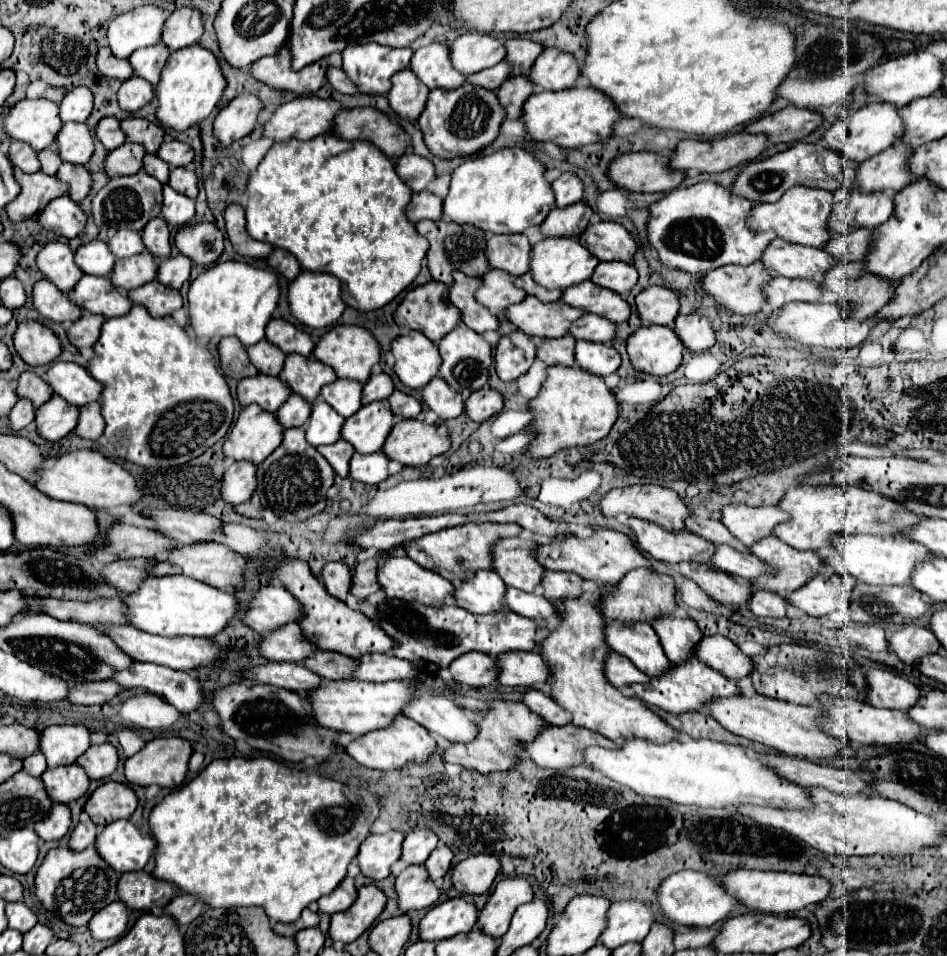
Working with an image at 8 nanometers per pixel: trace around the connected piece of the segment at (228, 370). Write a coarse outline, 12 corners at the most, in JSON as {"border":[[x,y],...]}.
{"border":[[234,337],[218,343],[220,369],[226,377],[244,379],[258,373],[246,347]]}

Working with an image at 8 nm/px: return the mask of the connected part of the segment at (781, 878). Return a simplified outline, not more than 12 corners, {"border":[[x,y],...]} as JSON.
{"border":[[736,869],[722,879],[760,913],[792,913],[830,893],[824,877]]}

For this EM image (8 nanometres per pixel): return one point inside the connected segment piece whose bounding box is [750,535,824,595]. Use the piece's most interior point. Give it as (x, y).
(794, 567)

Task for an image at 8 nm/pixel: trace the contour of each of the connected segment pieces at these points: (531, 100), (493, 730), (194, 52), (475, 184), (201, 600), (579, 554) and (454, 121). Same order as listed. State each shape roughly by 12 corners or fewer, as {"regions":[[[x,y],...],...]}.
{"regions":[[[592,87],[532,93],[526,135],[558,147],[610,137],[620,119]],[[494,701],[472,743],[444,761],[482,775],[518,763],[548,723],[524,703]],[[200,45],[172,51],[156,117],[186,131],[212,113],[226,79]],[[520,147],[466,159],[444,219],[524,233],[554,207]],[[176,575],[124,599],[132,627],[214,637],[242,613],[234,593]],[[596,529],[538,549],[552,571],[570,571],[602,591],[650,561],[630,537]],[[432,89],[418,119],[440,159],[480,153],[504,115],[494,91]]]}

